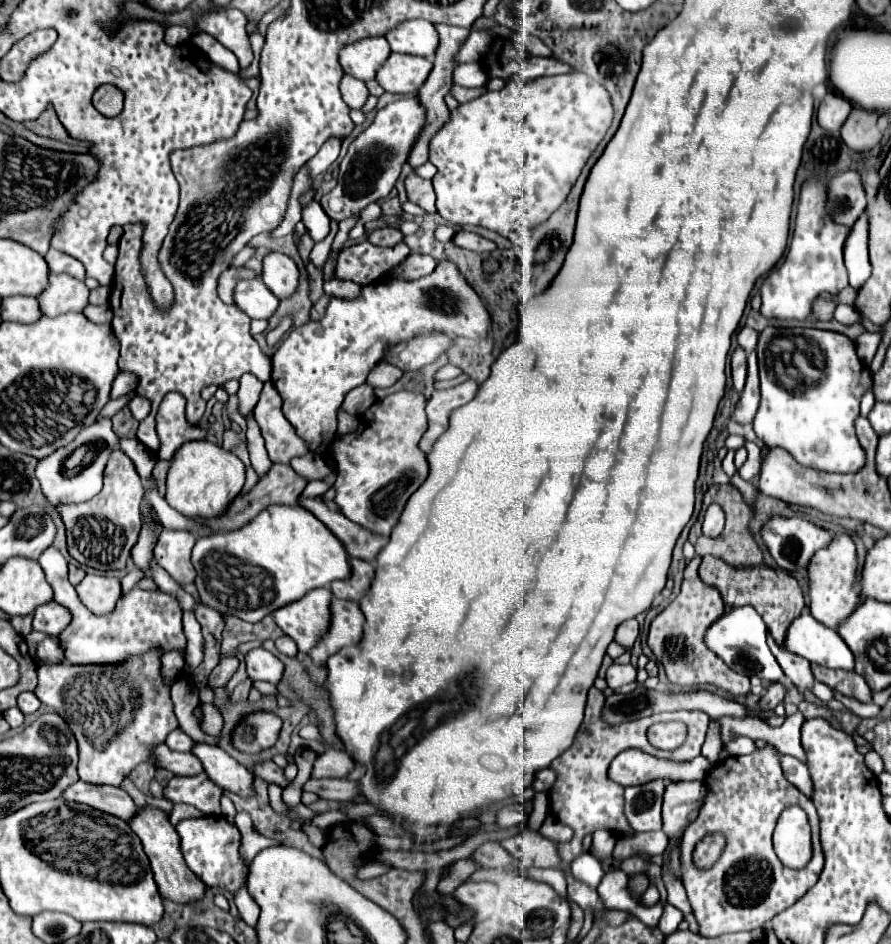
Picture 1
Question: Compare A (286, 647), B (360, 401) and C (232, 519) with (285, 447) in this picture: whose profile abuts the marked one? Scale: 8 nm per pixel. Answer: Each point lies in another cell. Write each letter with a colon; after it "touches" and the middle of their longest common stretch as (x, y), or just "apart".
A: apart
B: apart
C: touches (281, 463)

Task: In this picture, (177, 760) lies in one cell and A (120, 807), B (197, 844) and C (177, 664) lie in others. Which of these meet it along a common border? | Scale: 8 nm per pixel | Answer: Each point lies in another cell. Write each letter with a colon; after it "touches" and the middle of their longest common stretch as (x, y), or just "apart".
A: apart
B: apart
C: apart

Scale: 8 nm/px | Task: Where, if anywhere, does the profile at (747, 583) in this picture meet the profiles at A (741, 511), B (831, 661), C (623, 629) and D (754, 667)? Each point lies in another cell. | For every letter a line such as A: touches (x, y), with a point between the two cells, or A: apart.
A: touches (726, 562)
B: touches (791, 623)
C: apart
D: touches (756, 611)

